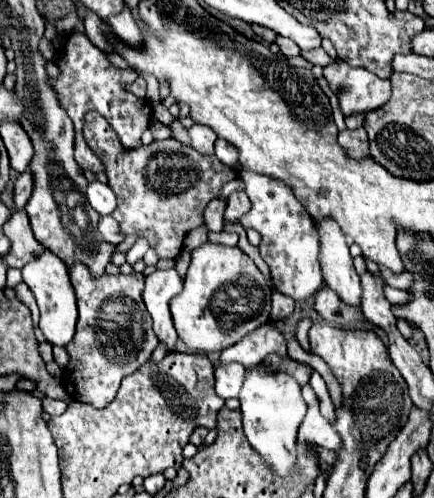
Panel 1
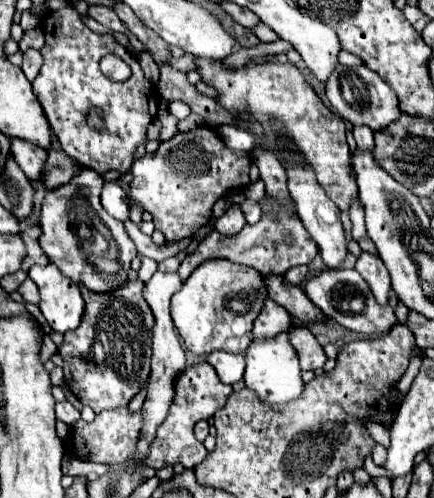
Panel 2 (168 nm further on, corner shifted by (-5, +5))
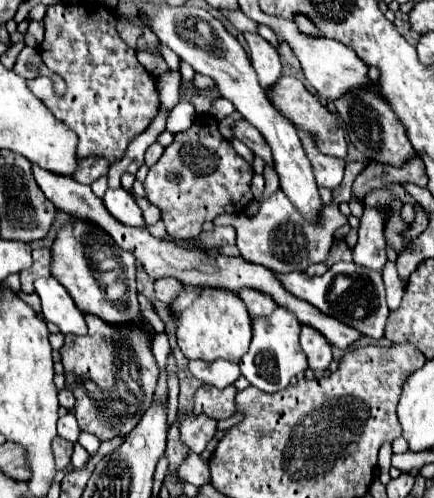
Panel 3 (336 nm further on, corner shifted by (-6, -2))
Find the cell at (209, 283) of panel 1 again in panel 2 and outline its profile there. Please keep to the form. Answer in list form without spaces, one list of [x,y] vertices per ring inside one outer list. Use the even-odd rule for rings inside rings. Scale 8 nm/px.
[[[208,260],[202,262],[172,296],[172,320],[184,346],[198,356],[216,350],[244,352],[250,346],[252,324],[266,298],[266,282],[260,272],[254,272],[254,268],[228,260]]]

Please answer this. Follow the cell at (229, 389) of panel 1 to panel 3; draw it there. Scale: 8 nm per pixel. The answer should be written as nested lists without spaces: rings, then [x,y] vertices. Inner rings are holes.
[[[217,359],[213,363],[207,363],[207,361],[189,361],[187,367],[189,367],[189,371],[191,371],[193,377],[201,379],[207,385],[215,385],[219,389],[223,389],[227,385],[233,385],[237,381],[237,377],[241,375],[237,363],[223,361],[223,359]]]

